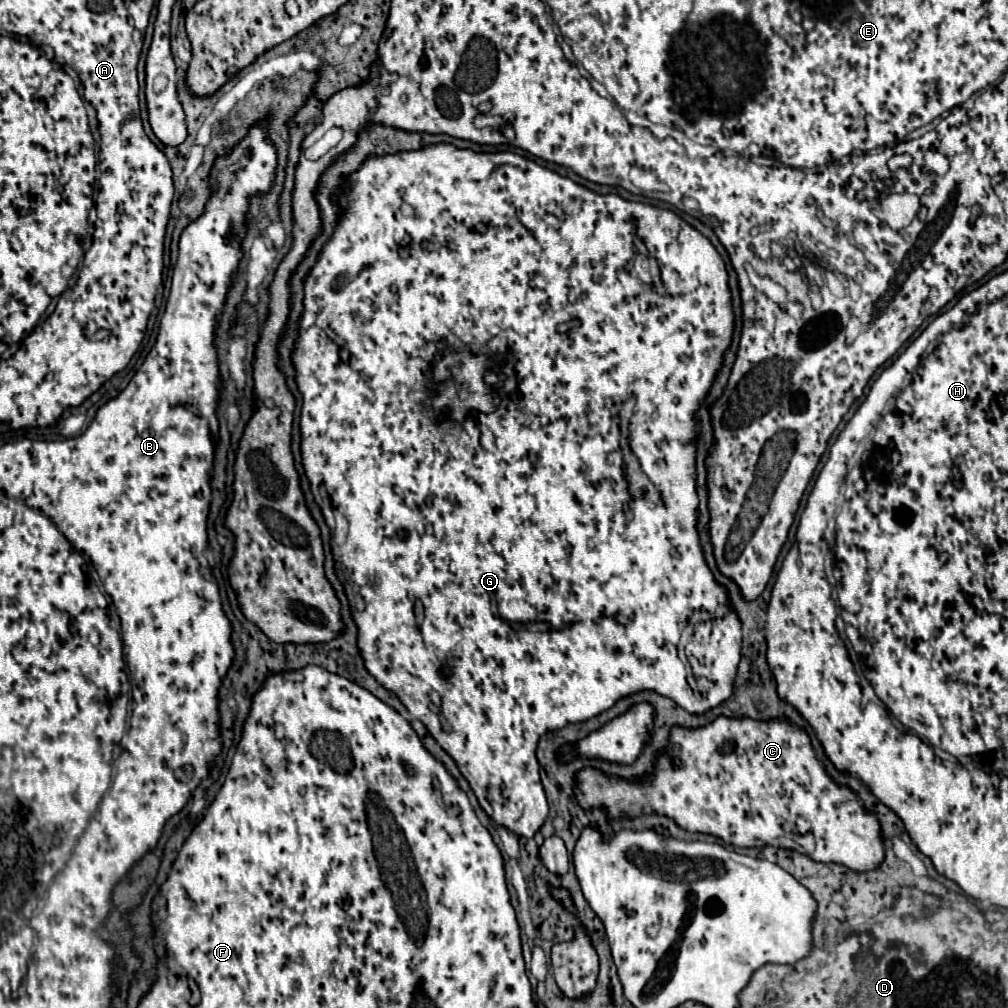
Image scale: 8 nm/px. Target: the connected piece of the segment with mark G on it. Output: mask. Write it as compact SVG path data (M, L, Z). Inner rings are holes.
M437 144L417 152L369 158L351 180L349 192L341 198L341 206L347 208L347 212L341 216L333 238L323 246L321 258L305 282L305 312L293 354L297 386L303 394L303 466L313 492L319 484L325 484L331 504L349 520L347 540L341 550L335 552L365 600L365 608L355 612L355 622L359 628L359 650L367 662L367 670L379 684L395 692L407 710L427 726L437 744L449 752L469 780L481 808L497 824L531 838L549 812L539 780L539 762L535 758L541 734L567 724L585 722L611 708L619 698L639 690L655 690L691 714L705 714L731 696L741 658L741 622L729 608L727 592L713 580L699 546L693 468L693 438L697 434L695 412L721 368L723 352L733 332L727 270L713 244L675 212L641 202L627 202L615 194L595 194L513 152L479 154L473 150L459 150L451 144ZM401 204L413 206L415 216L401 214ZM639 240L657 262L661 282L649 280L649 260L639 256ZM335 338L343 340L347 346L349 362L339 358L339 344ZM507 359L508 372L513 374L504 374L503 391L510 393L511 398L492 397L493 387L485 384L483 373L493 362L499 366ZM446 380L454 385L446 385ZM631 398L635 400L635 408L629 416L629 450L653 482L659 502L639 502L631 498L621 470L623 402ZM611 406L615 406L613 418L619 420L619 436L617 432L603 430L603 422L611 422L611 416L603 414L601 418L599 412L611 414ZM445 409L450 410L446 417ZM591 410L595 410L599 432L589 432ZM629 508L633 510L631 520L623 514ZM417 604L423 606L421 622L417 622L415 616ZM693 612L707 612L713 614L713 618L697 622L691 638L681 648L681 634ZM617 616L623 616L625 624L621 624Z

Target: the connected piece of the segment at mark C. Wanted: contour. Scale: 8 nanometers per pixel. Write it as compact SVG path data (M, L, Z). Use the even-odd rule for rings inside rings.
M719 716L709 726L699 730L673 728L671 730L671 766L667 754L657 758L657 774L641 784L631 784L621 778L607 778L597 770L585 768L577 776L577 800L583 808L607 806L611 816L627 812L637 816L641 812L659 812L673 818L689 832L703 832L723 838L733 846L781 846L809 852L817 862L837 862L851 870L873 870L883 862L883 840L877 818L867 812L861 800L849 790L837 786L819 764L809 736L791 726L787 720L755 722L749 718L729 720ZM811 834L815 848L807 850L803 838Z

